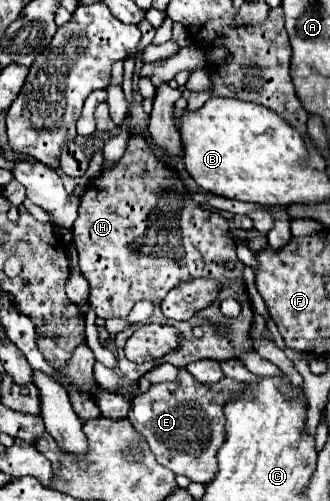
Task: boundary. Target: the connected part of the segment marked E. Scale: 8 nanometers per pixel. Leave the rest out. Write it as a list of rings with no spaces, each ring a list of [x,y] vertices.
[[[179,369],[177,383],[151,385],[145,395],[137,395],[127,419],[147,439],[159,465],[167,467],[175,475],[185,475],[191,481],[207,485],[215,475],[215,469],[219,469],[215,453],[225,441],[223,405],[235,389],[239,389],[239,381],[235,379],[223,377],[211,387],[195,381],[187,369]]]

